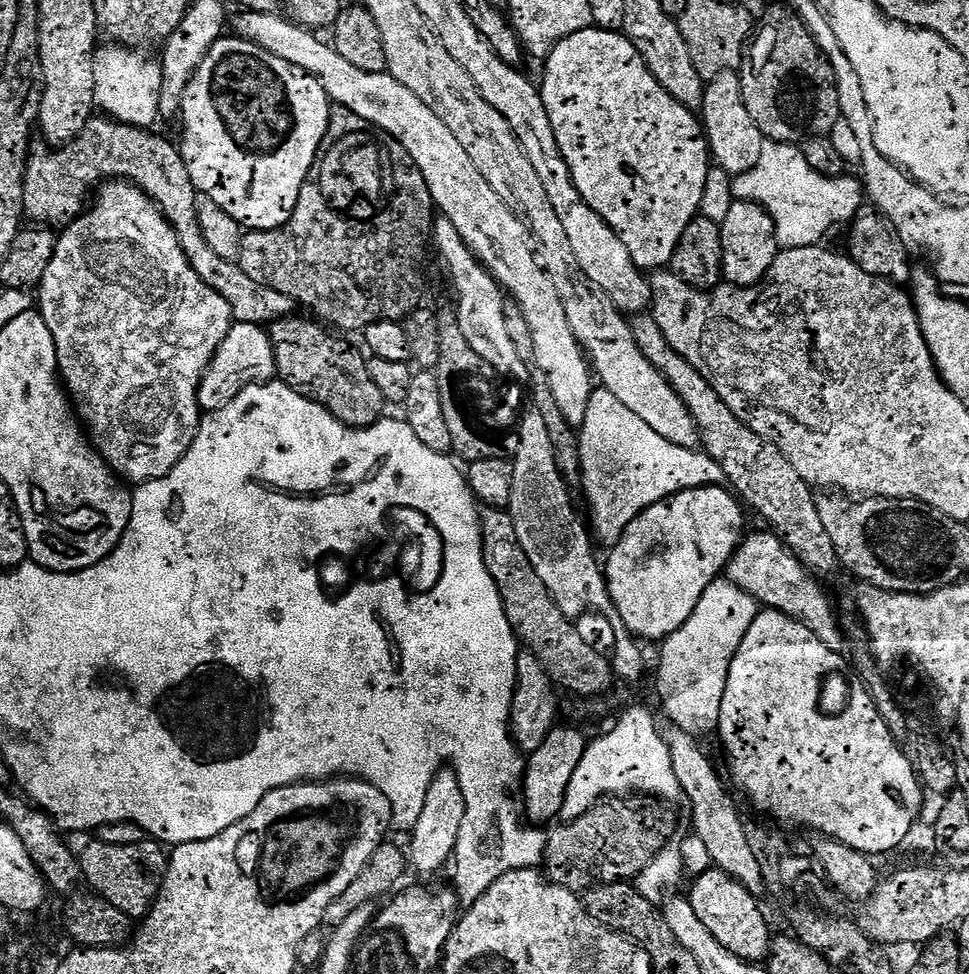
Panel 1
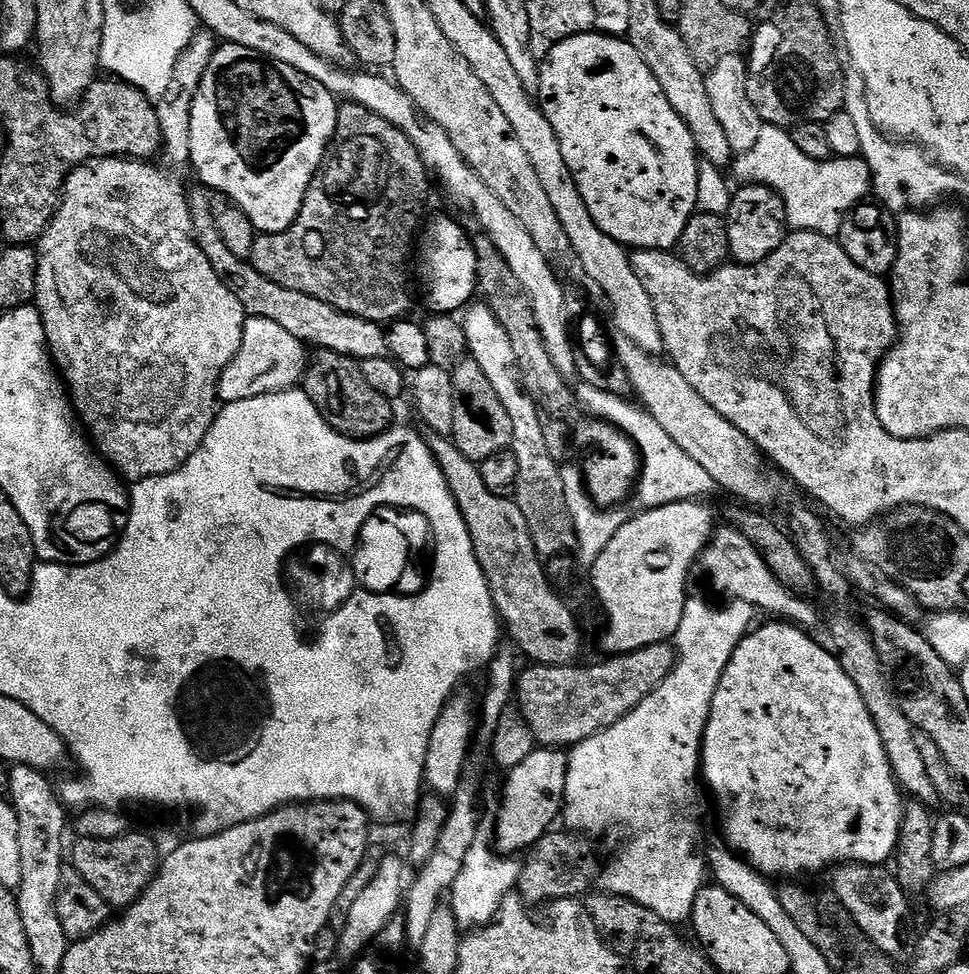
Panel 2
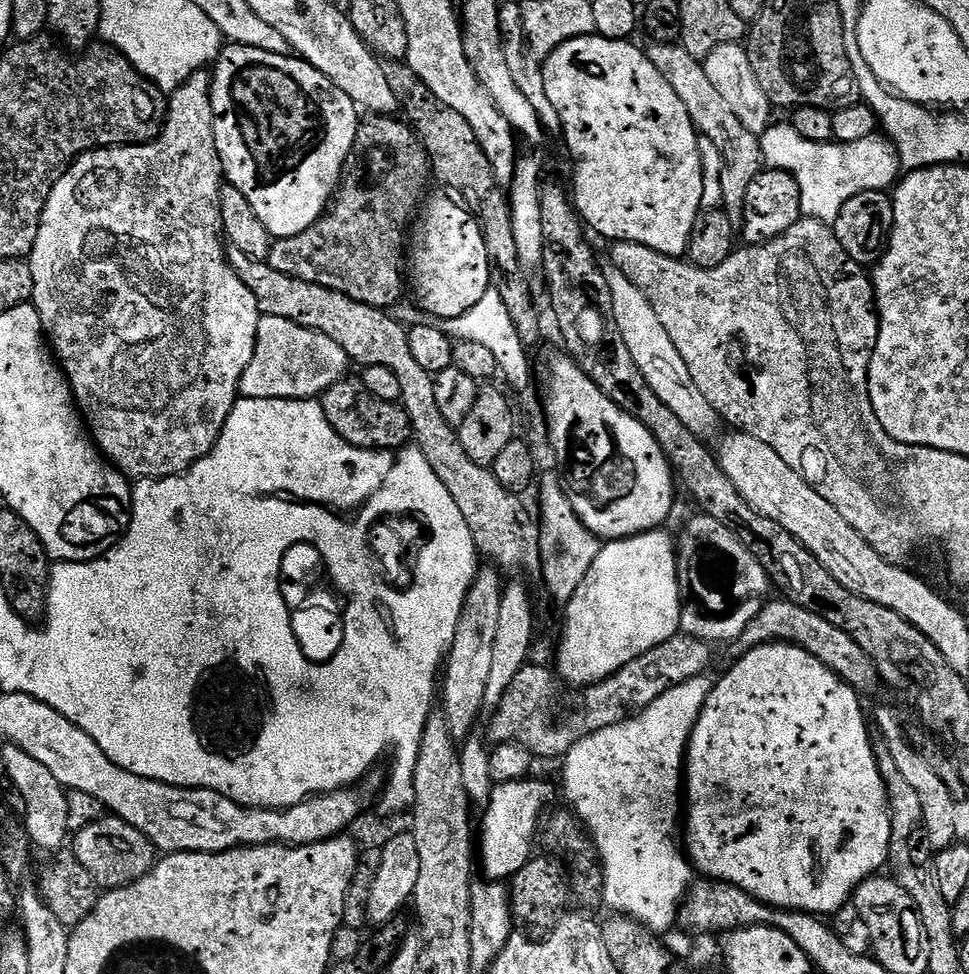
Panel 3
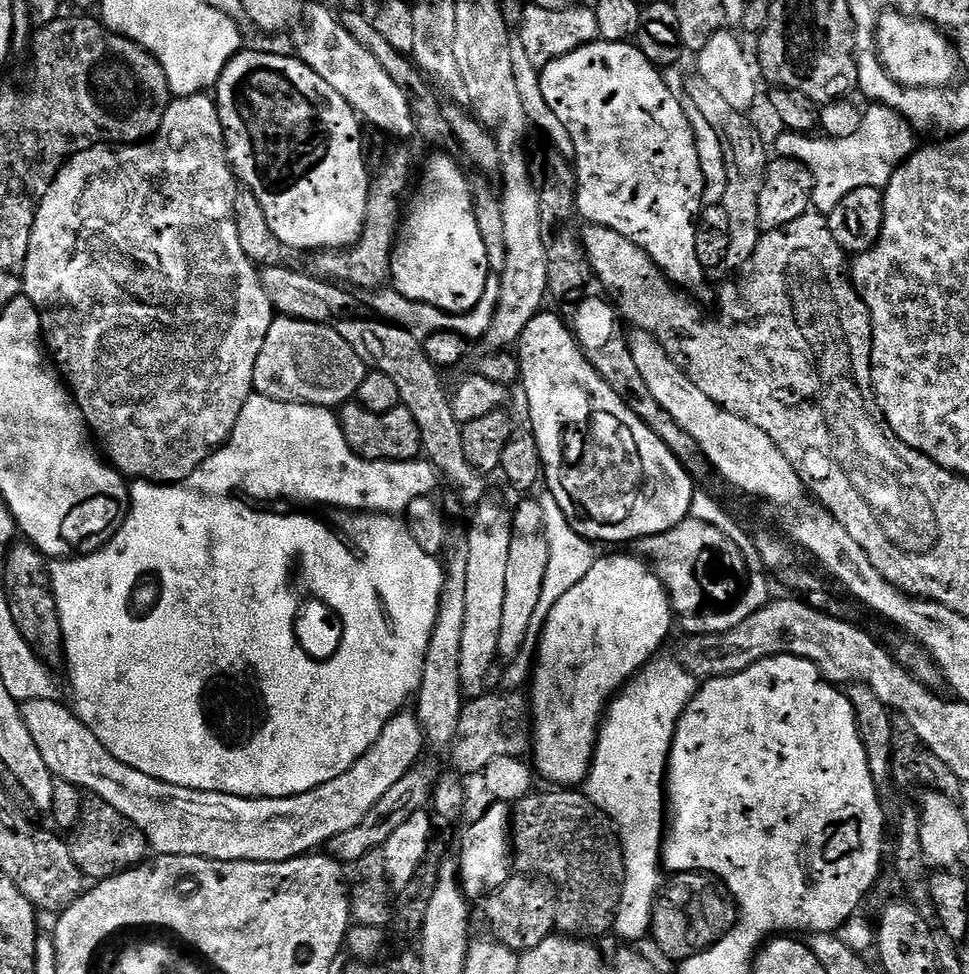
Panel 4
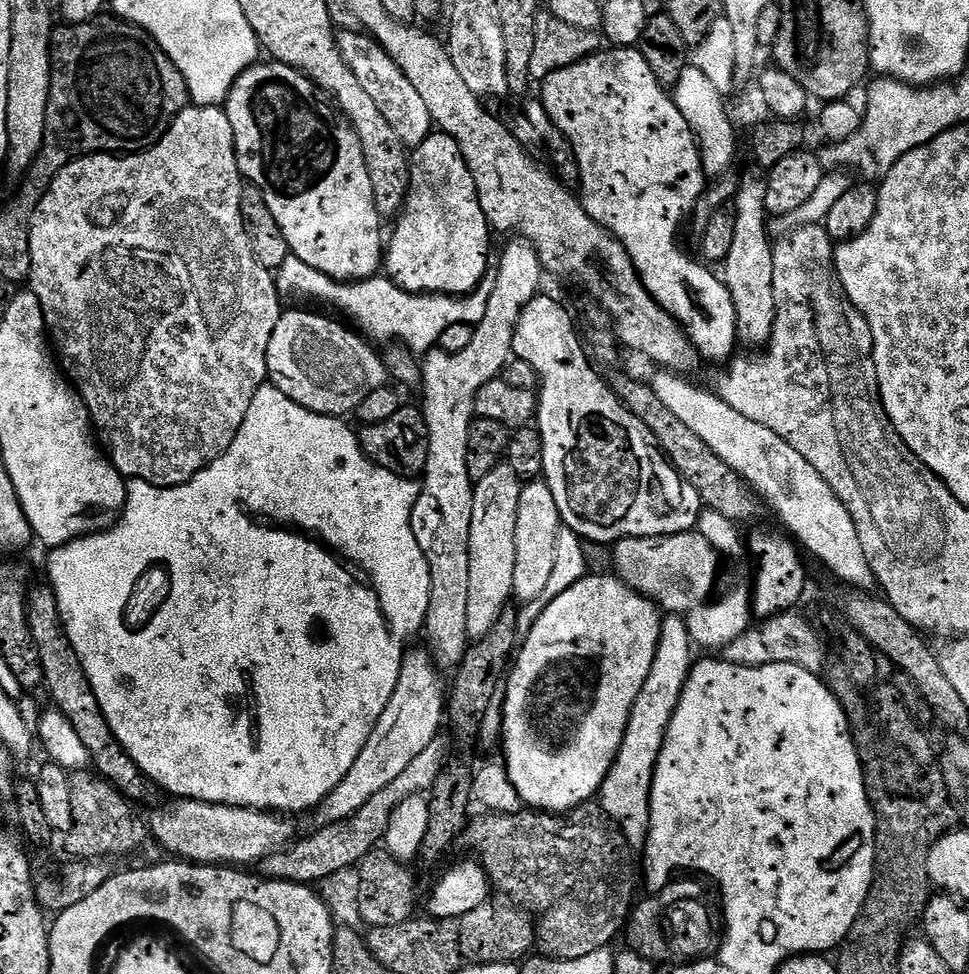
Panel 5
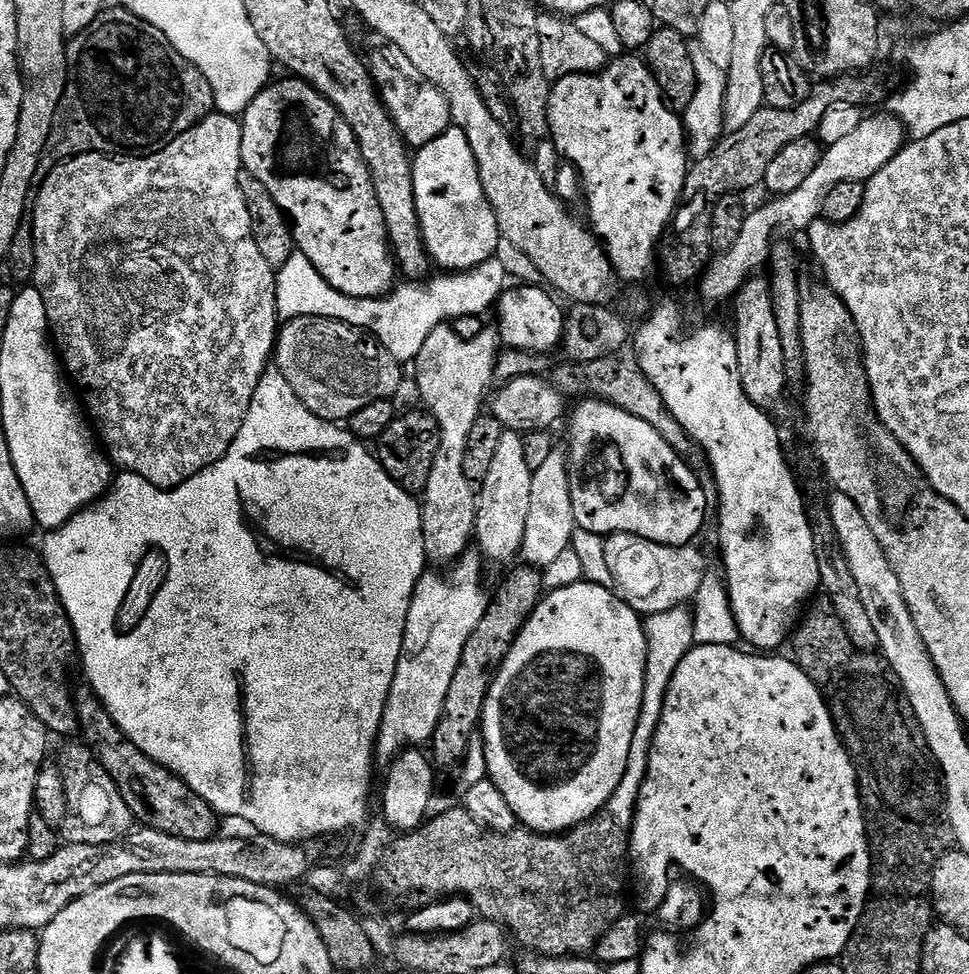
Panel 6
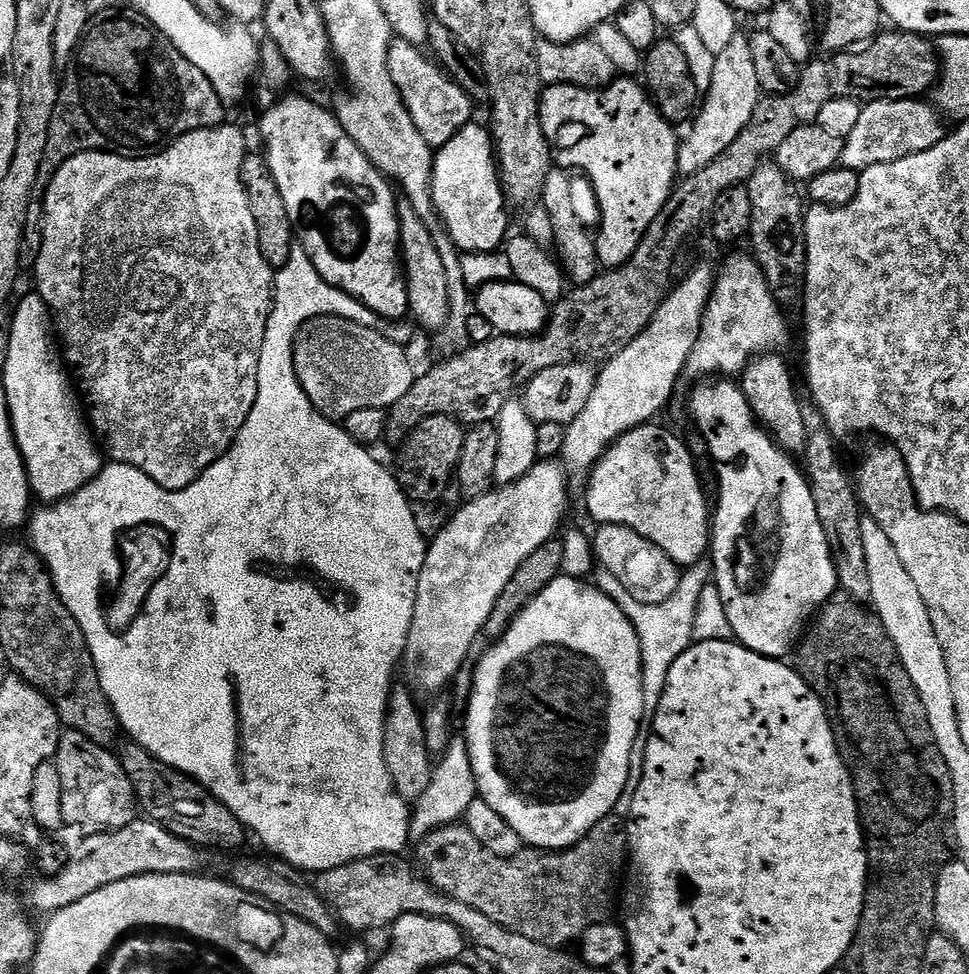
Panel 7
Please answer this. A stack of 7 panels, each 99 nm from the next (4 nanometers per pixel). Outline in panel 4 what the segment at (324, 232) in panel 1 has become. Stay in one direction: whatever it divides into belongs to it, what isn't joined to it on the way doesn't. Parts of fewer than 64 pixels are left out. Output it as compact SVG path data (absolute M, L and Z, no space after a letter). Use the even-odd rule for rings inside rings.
M406 153L389 154L388 161L377 174L375 171L368 185L365 218L360 236L351 247L317 251L311 257L313 260L310 265L315 275L352 290L357 290L356 288L379 290L389 283L392 274L392 249L396 247L396 238L402 227L402 201L409 191L408 175L411 172L412 160Z

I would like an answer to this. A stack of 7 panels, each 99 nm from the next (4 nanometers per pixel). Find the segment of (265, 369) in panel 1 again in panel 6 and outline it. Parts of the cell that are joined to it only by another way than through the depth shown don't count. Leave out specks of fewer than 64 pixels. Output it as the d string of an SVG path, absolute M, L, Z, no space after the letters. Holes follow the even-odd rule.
M303 316L279 329L274 364L290 382L290 390L318 418L347 421L370 402L392 400L404 380L401 361L396 360L362 328L351 328L343 319Z

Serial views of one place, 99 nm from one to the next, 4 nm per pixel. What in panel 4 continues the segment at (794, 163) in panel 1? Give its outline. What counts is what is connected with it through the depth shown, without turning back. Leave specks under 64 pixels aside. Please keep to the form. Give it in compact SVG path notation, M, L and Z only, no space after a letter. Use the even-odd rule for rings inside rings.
M873 103L864 113L862 130L854 134L854 138L838 138L830 140L819 138L812 140L811 135L803 132L781 131L781 136L774 144L777 157L797 160L810 170L812 175L812 203L815 211L827 214L850 194L850 190L858 190L862 186L887 188L890 178L897 168L916 151L918 133L904 116L899 116L885 104Z

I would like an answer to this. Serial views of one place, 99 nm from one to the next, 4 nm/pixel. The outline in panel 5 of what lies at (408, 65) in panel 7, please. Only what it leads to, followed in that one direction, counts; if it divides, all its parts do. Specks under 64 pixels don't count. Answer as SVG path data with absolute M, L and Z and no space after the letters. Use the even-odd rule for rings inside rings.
M341 31L338 43L346 66L350 66L350 70L354 72L354 78L358 78L358 82L370 94L370 98L374 98L374 103L382 109L386 122L390 122L390 126L394 126L394 134L398 134L398 138L404 145L421 144L426 137L432 135L434 131L432 115L422 94L418 94L418 90L414 90L410 78L406 78L406 74L402 74L402 70L394 62L392 55L383 46L376 43L363 31Z

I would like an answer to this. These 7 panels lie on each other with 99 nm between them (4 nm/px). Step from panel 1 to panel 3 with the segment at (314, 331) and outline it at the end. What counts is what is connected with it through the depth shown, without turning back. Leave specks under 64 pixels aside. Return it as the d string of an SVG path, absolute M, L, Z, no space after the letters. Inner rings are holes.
M359 378L339 380L322 397L326 422L342 437L347 444L355 448L370 448L373 452L395 452L413 439L410 418L399 403L382 402L374 398L370 390Z

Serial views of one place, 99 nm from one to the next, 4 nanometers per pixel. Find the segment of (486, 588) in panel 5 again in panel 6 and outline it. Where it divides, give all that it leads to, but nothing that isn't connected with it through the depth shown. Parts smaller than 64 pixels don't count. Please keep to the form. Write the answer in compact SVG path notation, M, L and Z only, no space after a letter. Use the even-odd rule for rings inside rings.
M504 431L494 454L494 463L486 473L486 478L478 484L474 544L489 561L497 560L500 564L514 558L516 560L521 555L523 535L526 534L533 469L526 466L526 458L522 458L523 441L521 433Z

